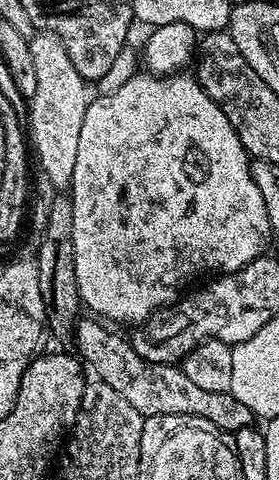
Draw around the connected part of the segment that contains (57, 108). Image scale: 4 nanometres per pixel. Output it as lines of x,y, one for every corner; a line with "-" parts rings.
36,32
30,38
33,51
33,67
37,70
37,91
29,99
29,116
31,115
31,141
35,144
35,153
39,156
38,168
44,173
56,190
63,191
70,186
73,179
73,167
77,167
77,143
81,143
81,123
85,123
85,111
91,104
92,94
87,94
89,82
73,67
65,43
57,35

